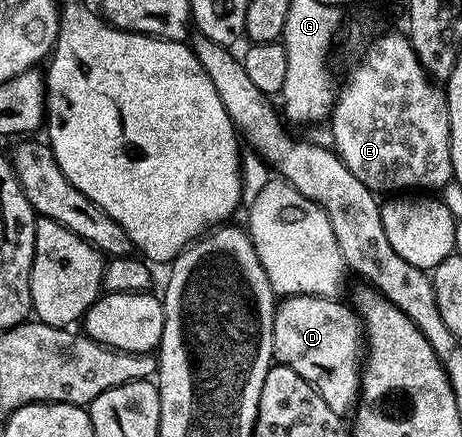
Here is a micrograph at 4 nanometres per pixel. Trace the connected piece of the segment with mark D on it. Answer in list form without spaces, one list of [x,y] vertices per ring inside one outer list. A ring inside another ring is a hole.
[[[331,296],[284,297],[273,310],[271,346],[276,363],[295,370],[295,374],[306,380],[337,416],[344,417],[354,411],[361,391],[359,361],[363,356],[363,325],[356,311],[348,303],[340,304],[339,301]]]

